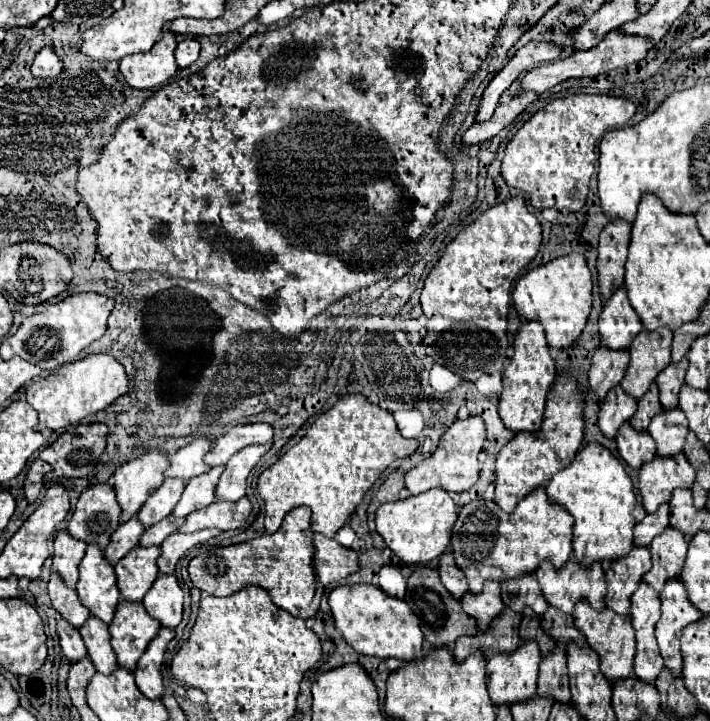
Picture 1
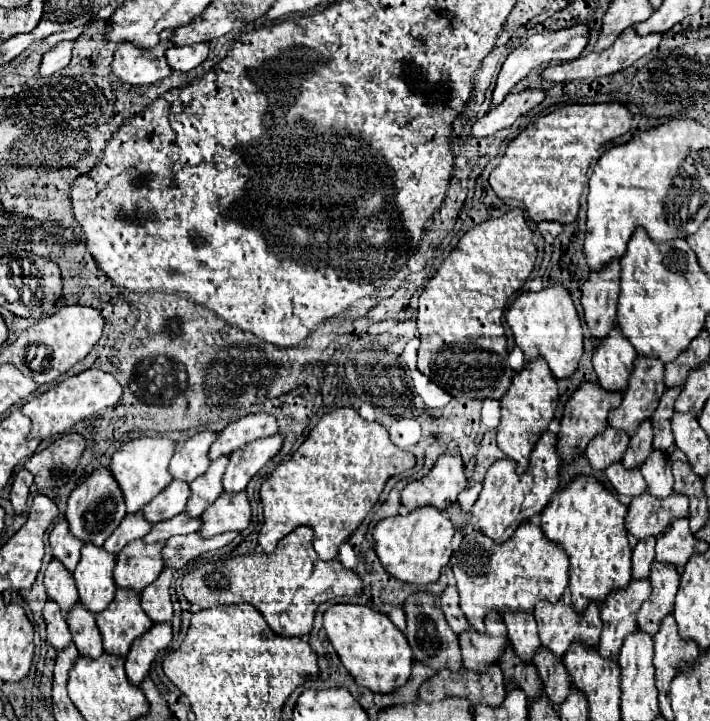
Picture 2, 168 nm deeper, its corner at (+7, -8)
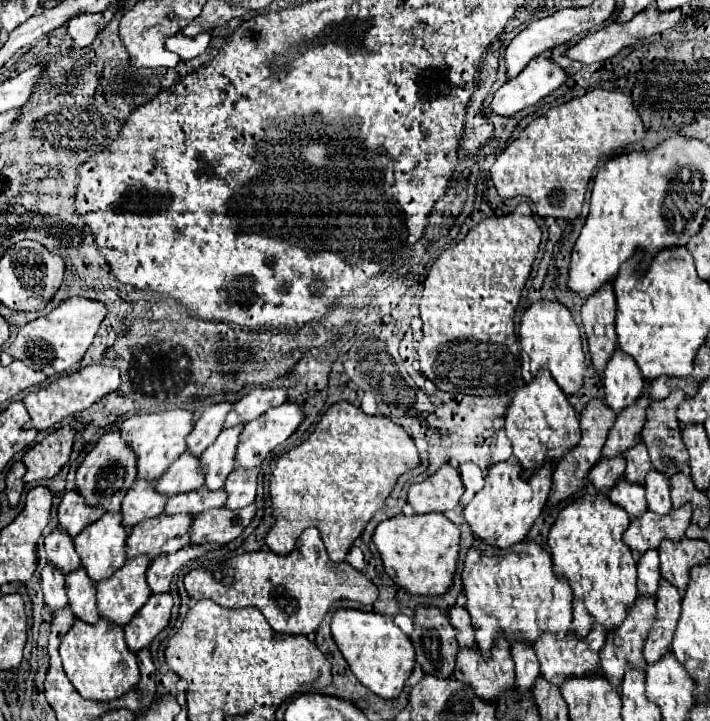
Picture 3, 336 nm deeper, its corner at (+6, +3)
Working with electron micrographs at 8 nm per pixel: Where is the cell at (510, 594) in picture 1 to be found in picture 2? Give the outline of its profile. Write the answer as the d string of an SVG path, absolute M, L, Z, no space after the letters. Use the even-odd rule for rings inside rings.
M508 611L508 615L502 615L502 619L508 627L508 639L512 641L514 651L522 661L532 661L536 649L540 647L534 615L524 615L524 611Z

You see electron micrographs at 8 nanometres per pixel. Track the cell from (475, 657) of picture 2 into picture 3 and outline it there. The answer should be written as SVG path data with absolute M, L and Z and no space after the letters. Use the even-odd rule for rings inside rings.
M499 640L491 650L491 660L485 660L477 648L459 650L453 676L469 684L477 696L481 696L481 700L493 700L497 704L503 692L515 688L515 664L511 658L511 646L507 640Z

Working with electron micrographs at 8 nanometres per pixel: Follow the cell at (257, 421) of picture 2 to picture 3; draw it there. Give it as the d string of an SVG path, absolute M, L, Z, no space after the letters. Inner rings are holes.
M255 388L249 390L243 398L239 398L233 404L233 410L229 412L225 420L225 428L231 428L235 424L247 424L255 418L259 418L265 410L273 406L281 406L287 400L285 388Z

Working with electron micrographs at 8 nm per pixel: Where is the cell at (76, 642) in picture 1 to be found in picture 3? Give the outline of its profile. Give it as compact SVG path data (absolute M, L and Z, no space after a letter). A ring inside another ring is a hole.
M51 562L41 570L41 580L39 580L45 596L45 604L51 610L59 610L67 606L67 596L65 596L65 576L61 574L59 568L55 568Z

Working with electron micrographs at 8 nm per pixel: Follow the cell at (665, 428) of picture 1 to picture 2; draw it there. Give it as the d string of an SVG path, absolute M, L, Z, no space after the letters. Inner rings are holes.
M652 449L652 455L646 459L640 471L648 483L648 493L660 499L672 493L672 463L668 463L666 451Z

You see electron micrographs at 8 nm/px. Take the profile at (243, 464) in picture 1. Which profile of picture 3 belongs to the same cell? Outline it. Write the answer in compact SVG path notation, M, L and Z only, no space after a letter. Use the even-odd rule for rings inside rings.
M287 400L277 408L269 408L269 412L245 424L235 464L241 468L259 466L275 446L283 444L299 428L303 420L305 412L293 400Z

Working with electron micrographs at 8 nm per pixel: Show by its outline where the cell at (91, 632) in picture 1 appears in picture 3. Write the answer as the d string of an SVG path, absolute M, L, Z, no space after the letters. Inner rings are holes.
M77 568L75 572L65 574L65 588L73 614L83 622L95 624L99 620L95 602L95 582L87 576L85 568Z

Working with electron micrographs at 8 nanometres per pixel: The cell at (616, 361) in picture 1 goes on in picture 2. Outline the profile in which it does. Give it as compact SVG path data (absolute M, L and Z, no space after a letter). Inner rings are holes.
M584 381L572 393L572 397L566 401L564 417L560 421L562 427L558 433L558 451L560 451L562 461L572 461L580 451L586 449L590 439L606 427L606 415L610 409L614 409L622 403L622 395L624 395L622 391L606 391L598 383L592 383L592 381Z

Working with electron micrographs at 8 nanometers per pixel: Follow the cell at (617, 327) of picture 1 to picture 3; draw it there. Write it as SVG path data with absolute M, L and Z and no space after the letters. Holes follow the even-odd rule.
M615 350L613 358L605 368L603 386L605 386L605 402L609 404L609 408L621 412L623 408L635 404L641 398L645 382L635 360L629 354Z

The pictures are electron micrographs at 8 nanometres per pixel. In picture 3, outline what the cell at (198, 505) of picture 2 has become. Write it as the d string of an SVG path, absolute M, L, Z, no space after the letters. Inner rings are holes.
M237 424L233 428L225 428L219 438L201 454L201 464L205 466L205 486L209 490L217 490L225 484L229 472L233 472L235 464L235 452L239 444L243 424Z

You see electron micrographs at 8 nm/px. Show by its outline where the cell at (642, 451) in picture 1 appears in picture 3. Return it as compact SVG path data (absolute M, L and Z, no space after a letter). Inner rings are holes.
M623 478L617 482L617 486L607 496L613 504L625 508L625 512L631 518L643 516L647 512L647 500L645 500L645 488L641 484L629 484Z

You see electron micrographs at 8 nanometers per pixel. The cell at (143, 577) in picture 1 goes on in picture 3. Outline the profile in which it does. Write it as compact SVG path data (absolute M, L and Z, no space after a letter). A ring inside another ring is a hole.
M161 514L135 524L127 538L127 558L141 554L155 558L159 554L171 554L189 546L189 522L193 522L193 516Z

